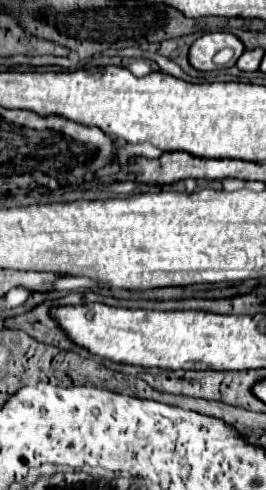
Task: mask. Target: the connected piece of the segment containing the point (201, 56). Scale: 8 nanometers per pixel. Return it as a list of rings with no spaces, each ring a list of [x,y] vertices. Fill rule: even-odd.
[[[212,32],[212,34],[204,34],[202,38],[198,38],[190,52],[188,52],[188,60],[196,70],[202,72],[210,72],[216,70],[212,58],[216,52],[220,52],[222,48],[232,48],[234,56],[230,60],[230,66],[234,66],[234,62],[240,58],[240,54],[244,52],[244,44],[234,36],[234,34],[226,34],[226,32]]]

